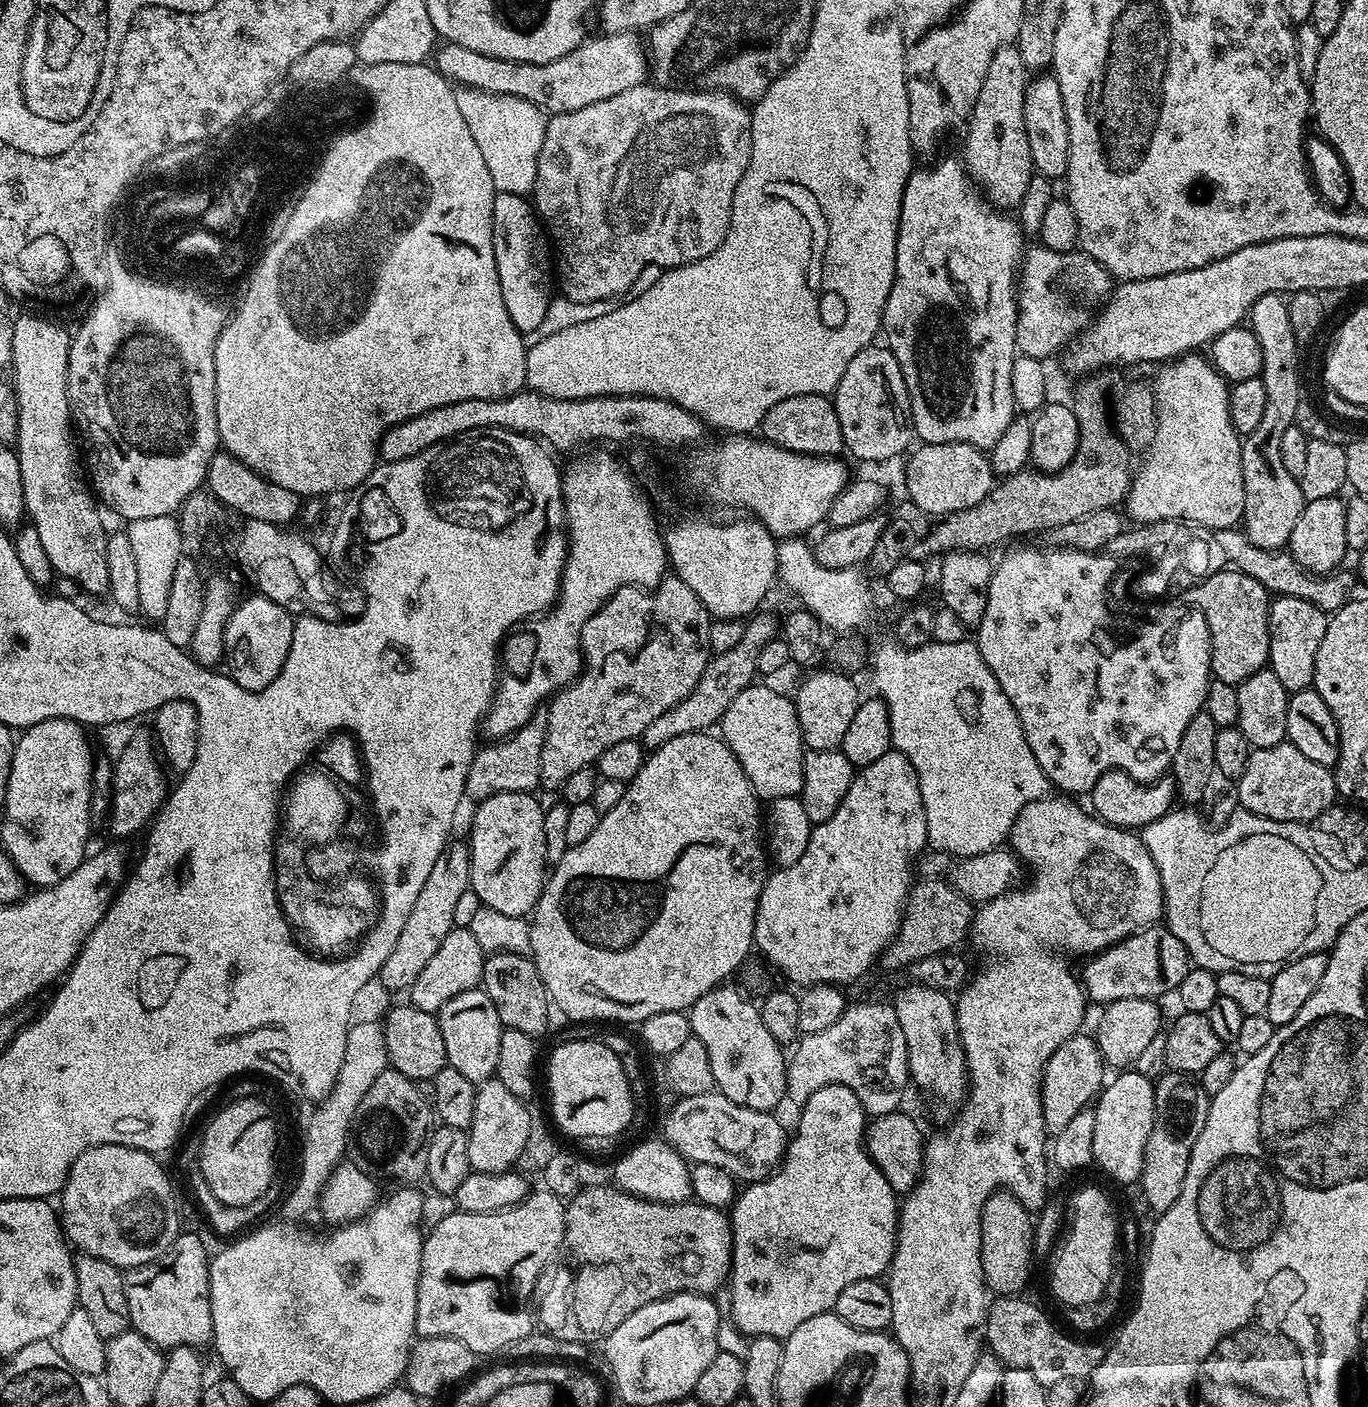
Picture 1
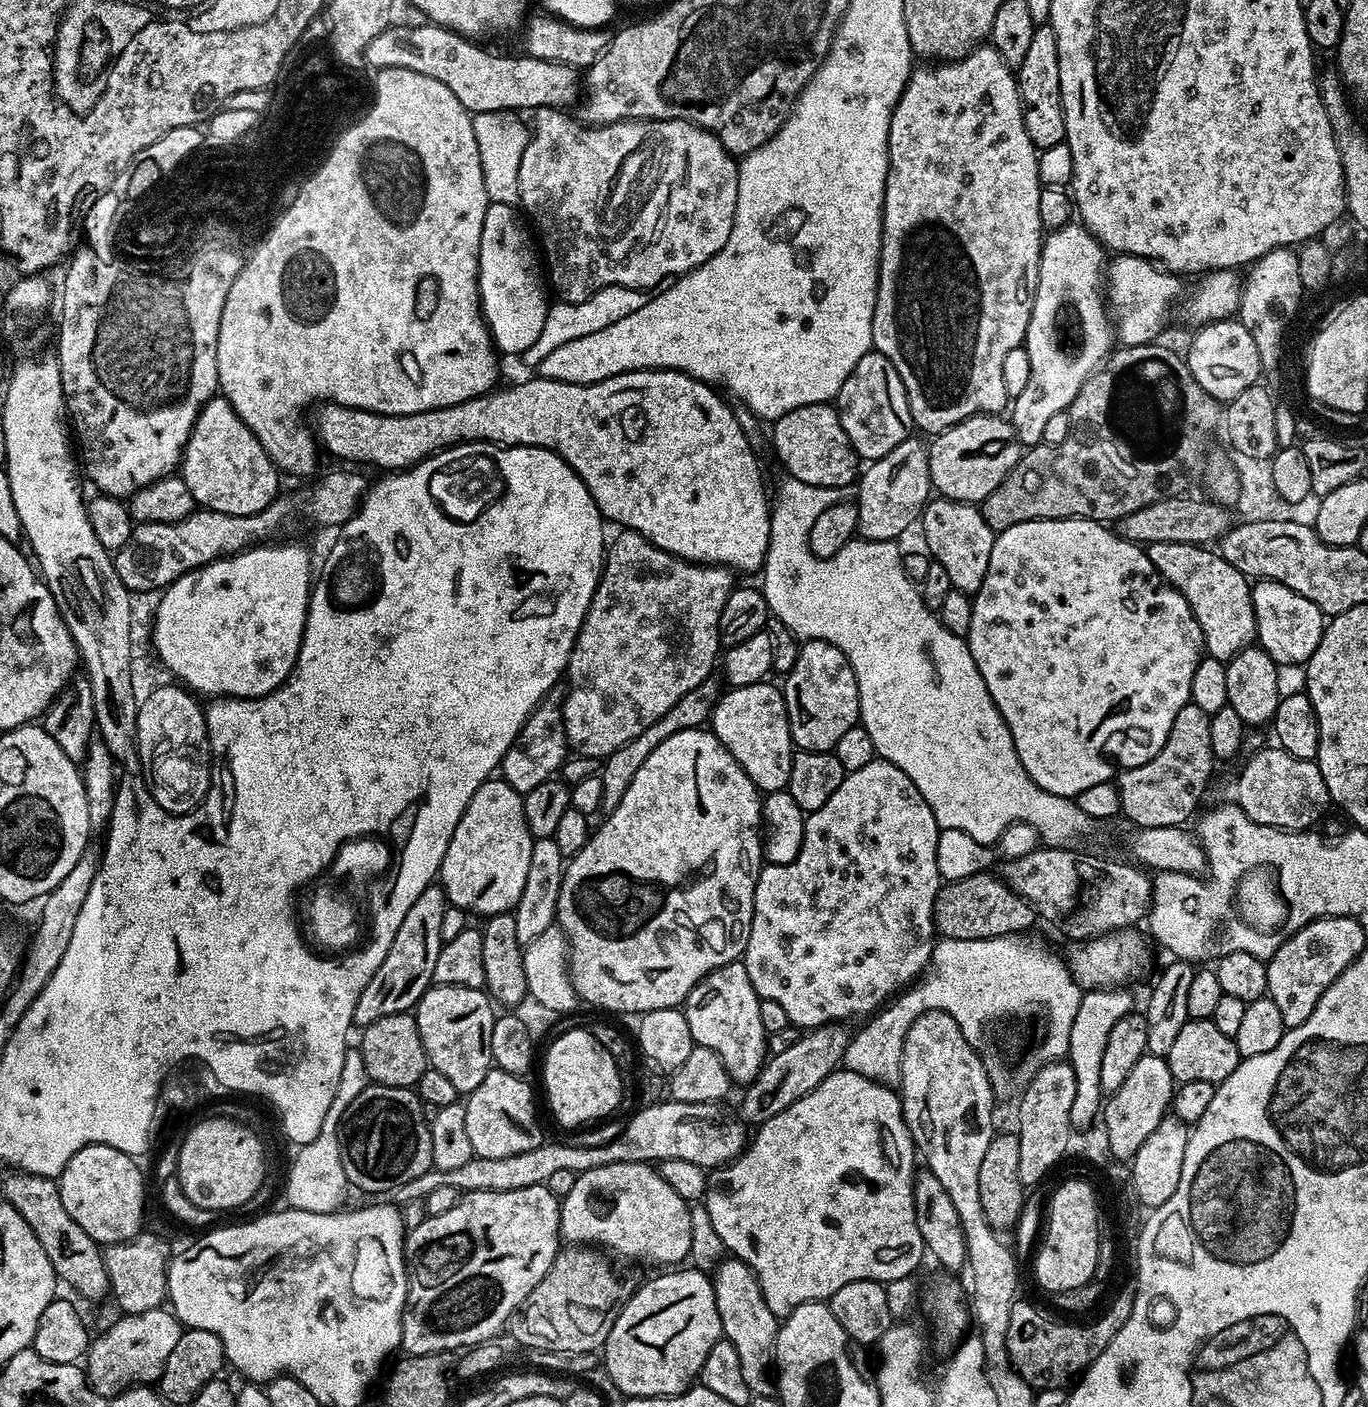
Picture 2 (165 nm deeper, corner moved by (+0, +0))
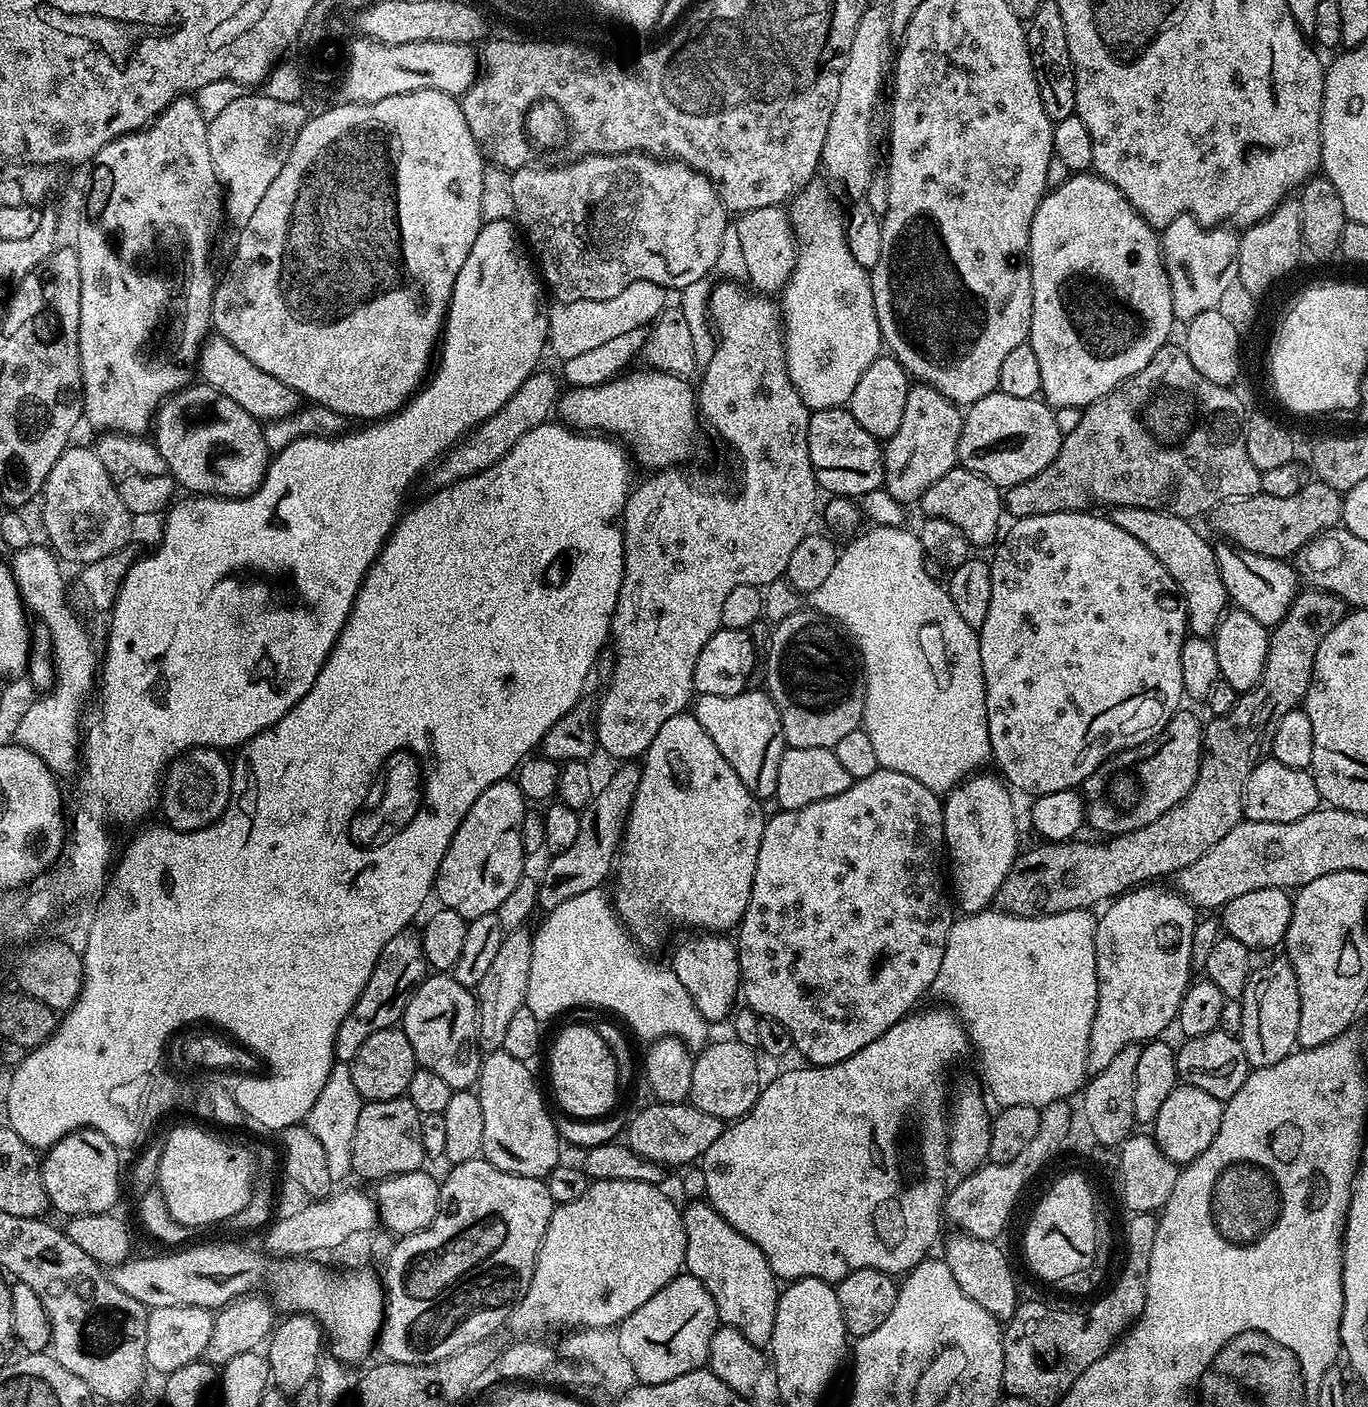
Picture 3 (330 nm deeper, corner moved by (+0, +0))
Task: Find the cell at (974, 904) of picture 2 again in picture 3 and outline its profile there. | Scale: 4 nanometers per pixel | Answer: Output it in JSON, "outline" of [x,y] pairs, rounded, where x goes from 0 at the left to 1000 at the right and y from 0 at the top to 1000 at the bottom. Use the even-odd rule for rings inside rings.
{"outline":[[[960,417],[948,420],[943,434],[940,434],[940,439],[937,439],[937,442],[929,447],[923,482],[920,482],[913,492],[904,494],[902,505],[899,505],[899,507],[886,509],[884,515],[882,512],[879,515],[880,532],[877,537],[874,558],[870,561],[870,564],[867,564],[864,570],[852,576],[849,581],[841,584],[841,587],[835,587],[828,591],[822,591],[821,594],[808,596],[808,600],[795,600],[792,596],[784,596],[774,598],[760,598],[758,599],[758,603],[754,603],[752,606],[746,605],[728,634],[727,645],[742,651],[754,652],[798,647],[800,646],[800,643],[806,643],[831,630],[847,626],[845,625],[847,623],[856,623],[863,620],[867,615],[870,615],[870,613],[876,613],[876,610],[879,610],[879,607],[882,607],[885,601],[893,598],[893,596],[896,596],[896,593],[899,593],[899,590],[902,590],[902,587],[909,581],[908,564],[911,553],[914,553],[917,544],[921,542],[921,534],[923,532],[925,534],[925,527],[929,527],[931,525],[931,519],[934,513],[937,513],[937,510],[952,501],[959,484],[963,459],[966,459],[966,453],[969,453],[969,451],[972,451],[972,448],[975,448],[975,445],[981,442],[983,436],[984,430],[980,424]]]}

